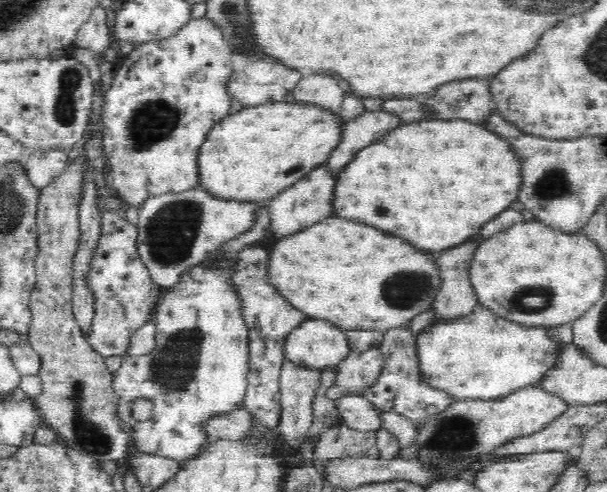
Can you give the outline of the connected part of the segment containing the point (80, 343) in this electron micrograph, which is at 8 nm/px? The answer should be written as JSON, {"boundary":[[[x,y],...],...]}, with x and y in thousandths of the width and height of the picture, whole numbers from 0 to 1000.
{"boundary":[[[142,309],[115,331],[97,362],[68,384],[59,435],[63,484],[59,528],[59,577],[48,604],[53,638],[43,691],[66,726],[61,762],[69,797],[56,805],[54,821],[69,850],[69,862],[86,870],[96,896],[132,923],[175,939],[188,935],[199,947],[222,919],[221,888],[194,843],[198,805],[185,785],[186,758],[140,695],[140,681],[119,636],[119,524],[130,486],[129,404],[133,396],[132,348]]]}

